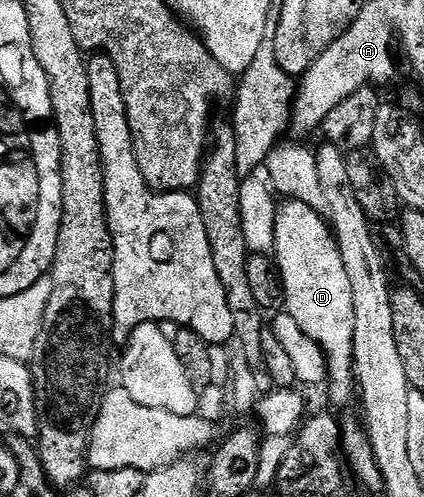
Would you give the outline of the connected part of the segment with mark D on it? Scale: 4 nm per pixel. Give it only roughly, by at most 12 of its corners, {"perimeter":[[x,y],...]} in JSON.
{"perimeter":[[320,210],[281,219],[283,307],[329,358],[334,404],[355,391],[355,305]]}

